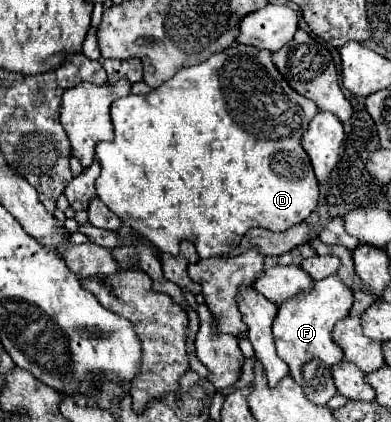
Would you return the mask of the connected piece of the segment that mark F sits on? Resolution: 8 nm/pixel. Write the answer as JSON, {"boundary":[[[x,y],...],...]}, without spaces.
{"boundary":[[[334,274],[326,280],[316,282],[312,292],[280,304],[278,314],[274,318],[272,334],[276,342],[276,352],[288,364],[294,382],[302,386],[306,398],[314,404],[328,404],[328,400],[336,394],[330,370],[334,364],[344,360],[344,352],[334,344],[330,332],[336,326],[336,322],[350,312],[350,308],[352,292]]]}

